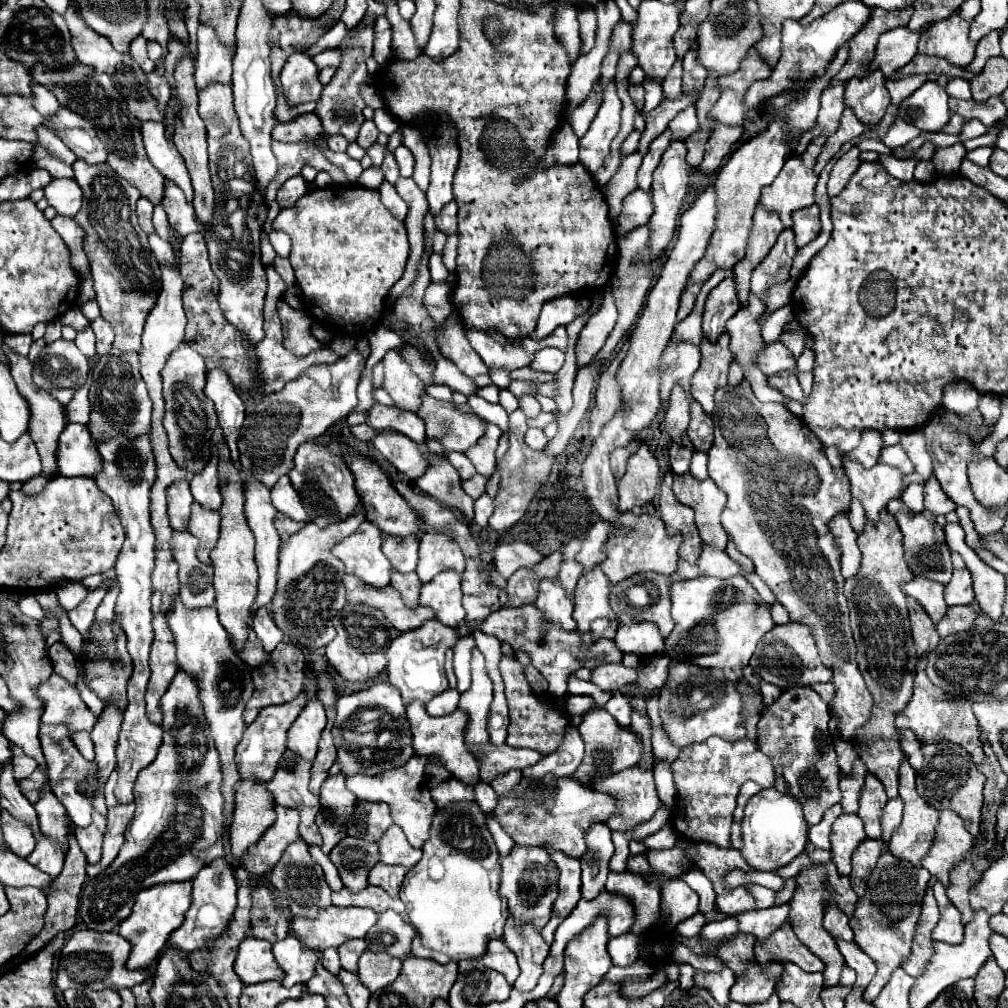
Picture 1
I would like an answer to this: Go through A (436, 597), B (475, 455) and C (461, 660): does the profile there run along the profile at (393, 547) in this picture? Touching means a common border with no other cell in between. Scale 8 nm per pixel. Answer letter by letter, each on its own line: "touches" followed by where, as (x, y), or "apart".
A: apart
B: apart
C: apart

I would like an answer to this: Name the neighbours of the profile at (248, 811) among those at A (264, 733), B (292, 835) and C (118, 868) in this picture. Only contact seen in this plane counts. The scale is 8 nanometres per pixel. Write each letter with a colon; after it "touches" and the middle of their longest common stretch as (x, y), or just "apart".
A: touches (253, 781)
B: touches (262, 834)
C: touches (226, 838)

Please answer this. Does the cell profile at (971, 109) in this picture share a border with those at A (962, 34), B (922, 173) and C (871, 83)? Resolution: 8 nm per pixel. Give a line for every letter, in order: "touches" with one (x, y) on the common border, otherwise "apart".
A: apart
B: apart
C: apart

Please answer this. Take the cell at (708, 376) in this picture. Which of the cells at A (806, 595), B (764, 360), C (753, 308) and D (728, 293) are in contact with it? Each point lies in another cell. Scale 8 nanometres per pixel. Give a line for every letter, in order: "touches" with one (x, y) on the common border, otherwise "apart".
A: touches (713, 398)
B: apart
C: touches (729, 346)
D: touches (716, 339)

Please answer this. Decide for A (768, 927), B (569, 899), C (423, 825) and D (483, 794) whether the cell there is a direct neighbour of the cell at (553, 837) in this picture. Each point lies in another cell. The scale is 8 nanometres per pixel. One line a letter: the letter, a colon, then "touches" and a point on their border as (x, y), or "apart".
A: apart
B: touches (560, 850)
C: apart
D: touches (495, 806)

